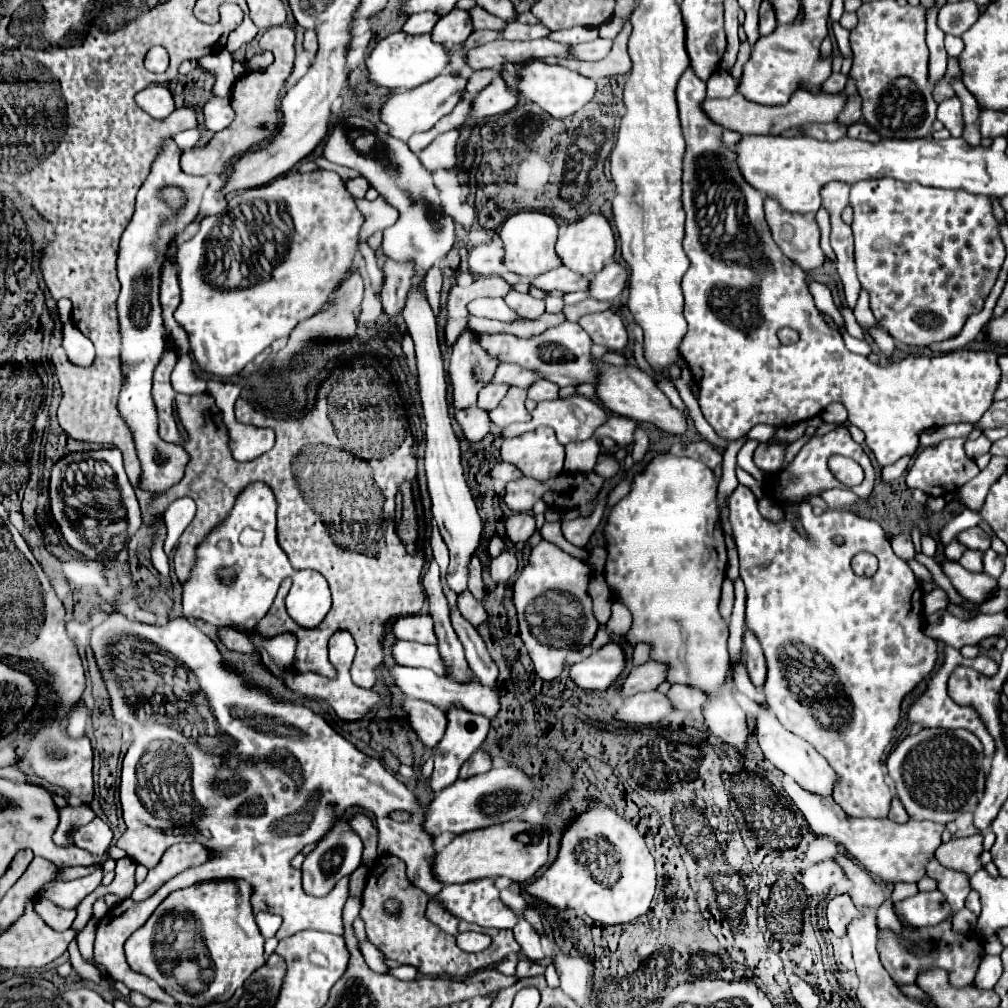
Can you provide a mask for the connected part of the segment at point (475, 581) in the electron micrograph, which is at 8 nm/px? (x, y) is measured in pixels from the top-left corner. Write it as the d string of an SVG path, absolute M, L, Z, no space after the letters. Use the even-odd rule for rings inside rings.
M472 557L470 559L470 565L468 565L468 591L480 601L484 603L484 597L486 597L486 585L482 581L482 563L478 557Z

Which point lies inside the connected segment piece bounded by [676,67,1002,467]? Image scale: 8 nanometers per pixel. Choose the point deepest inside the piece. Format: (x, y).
(740, 289)

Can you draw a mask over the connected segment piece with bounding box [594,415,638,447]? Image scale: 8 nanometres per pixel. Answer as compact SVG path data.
M610 415L608 417L610 421L606 421L606 423L602 423L600 427L598 427L594 436L598 439L603 437L610 437L620 445L620 447L626 447L626 445L630 445L632 443L632 433L634 433L634 429L636 429L636 421L626 421L624 417L618 417L618 415Z

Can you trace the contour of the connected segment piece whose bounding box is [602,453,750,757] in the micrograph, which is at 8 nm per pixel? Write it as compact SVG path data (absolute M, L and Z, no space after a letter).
M660 453L656 457L652 457L644 467L642 471L638 471L630 483L630 493L620 499L608 513L606 517L606 523L604 523L604 549L608 551L608 559L606 559L606 565L604 565L604 579L606 579L606 585L610 587L610 593L614 595L616 601L620 601L622 605L626 605L632 613L632 627L628 629L626 633L626 641L636 647L638 643L646 643L650 645L650 659L652 661L658 661L658 663L664 663L668 667L666 671L666 681L668 683L682 683L682 685L690 685L698 691L702 691L710 701L706 703L706 707L702 709L702 717L704 717L704 723L708 727L708 731L712 735L716 735L718 739L722 739L724 743L728 743L730 747L736 749L736 753L740 757L746 757L746 751L748 751L748 719L746 719L746 713L740 709L740 705L734 701L732 697L732 689L734 689L734 681L730 677L730 657L728 657L728 649L726 649L726 641L728 641L728 623L724 621L724 617L720 615L720 595L722 595L722 583L724 583L724 577L726 577L726 543L724 543L724 531L720 527L720 507L718 507L718 479L714 477L712 469L708 465L704 465L702 461L694 461L690 457L676 457L672 453Z

